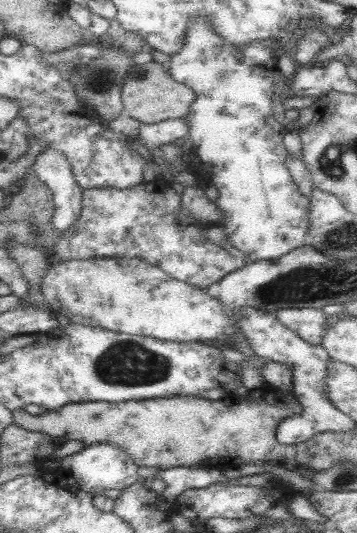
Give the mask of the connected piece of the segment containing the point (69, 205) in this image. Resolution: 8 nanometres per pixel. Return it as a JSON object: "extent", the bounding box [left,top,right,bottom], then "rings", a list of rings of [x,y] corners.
{"extent":[30,149,82,232],"rings":[[[47,149],[35,157],[35,161],[30,166],[30,170],[33,171],[35,178],[38,178],[39,182],[44,184],[52,194],[54,211],[50,220],[51,226],[57,232],[67,230],[72,224],[78,221],[82,207],[82,190],[75,184],[67,161],[64,160],[60,152]]]}

